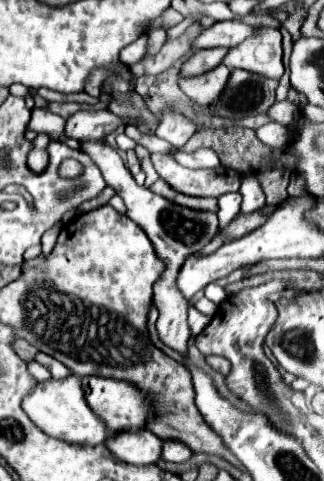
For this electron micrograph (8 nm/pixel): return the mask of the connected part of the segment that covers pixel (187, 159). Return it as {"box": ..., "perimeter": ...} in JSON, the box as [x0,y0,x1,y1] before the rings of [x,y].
{"box":[172,148,220,168],"perimeter":[[[200,148],[192,154],[186,154],[186,152],[178,150],[172,158],[178,160],[186,168],[218,168],[220,166],[220,160],[218,160],[216,152],[212,152],[210,148]]]}

